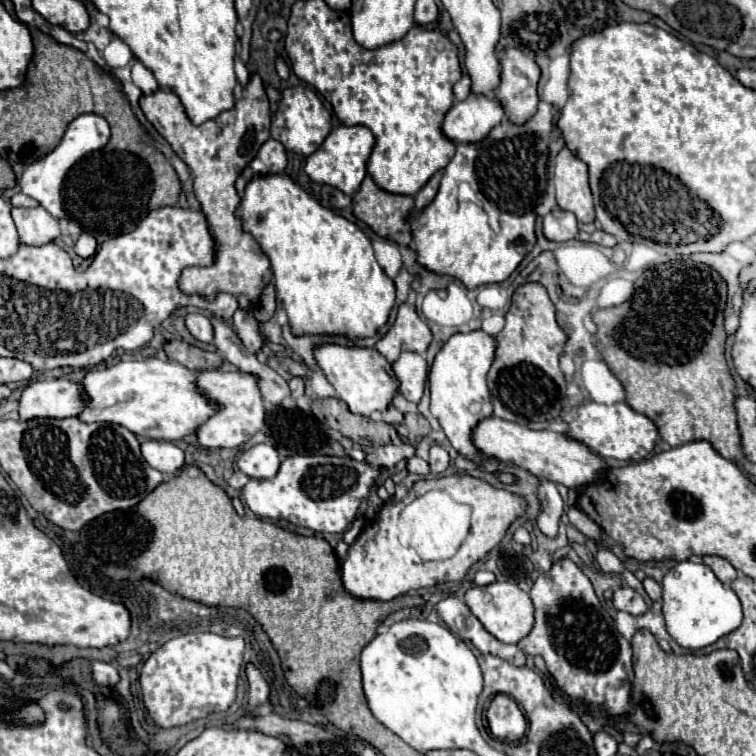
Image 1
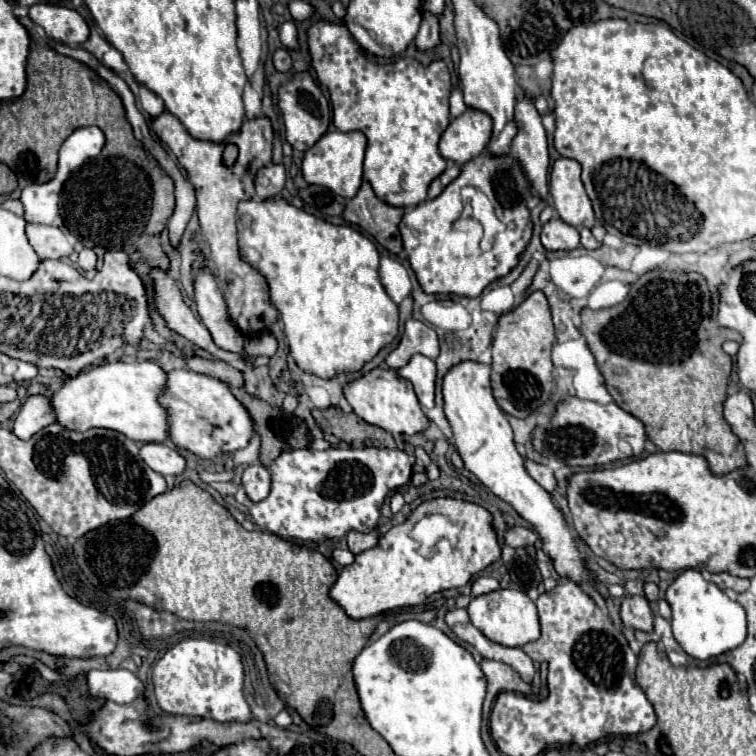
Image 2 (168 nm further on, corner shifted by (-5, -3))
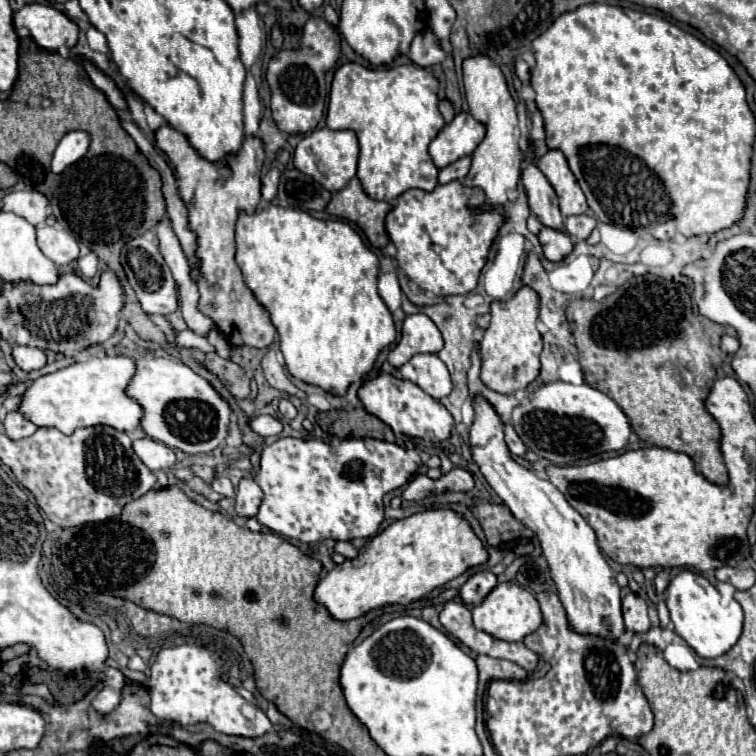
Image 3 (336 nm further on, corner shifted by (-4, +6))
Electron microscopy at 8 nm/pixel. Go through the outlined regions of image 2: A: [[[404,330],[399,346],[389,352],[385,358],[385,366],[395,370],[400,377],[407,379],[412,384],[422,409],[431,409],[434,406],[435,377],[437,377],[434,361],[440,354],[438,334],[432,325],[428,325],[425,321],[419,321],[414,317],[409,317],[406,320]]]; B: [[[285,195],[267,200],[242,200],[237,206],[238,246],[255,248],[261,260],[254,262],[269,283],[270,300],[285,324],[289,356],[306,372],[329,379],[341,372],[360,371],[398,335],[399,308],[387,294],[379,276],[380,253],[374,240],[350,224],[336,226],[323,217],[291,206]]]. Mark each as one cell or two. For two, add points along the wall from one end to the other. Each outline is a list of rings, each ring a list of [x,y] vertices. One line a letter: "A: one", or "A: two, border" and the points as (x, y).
A: two, border (434, 360), (421, 353), (415, 353), (395, 370)
B: one

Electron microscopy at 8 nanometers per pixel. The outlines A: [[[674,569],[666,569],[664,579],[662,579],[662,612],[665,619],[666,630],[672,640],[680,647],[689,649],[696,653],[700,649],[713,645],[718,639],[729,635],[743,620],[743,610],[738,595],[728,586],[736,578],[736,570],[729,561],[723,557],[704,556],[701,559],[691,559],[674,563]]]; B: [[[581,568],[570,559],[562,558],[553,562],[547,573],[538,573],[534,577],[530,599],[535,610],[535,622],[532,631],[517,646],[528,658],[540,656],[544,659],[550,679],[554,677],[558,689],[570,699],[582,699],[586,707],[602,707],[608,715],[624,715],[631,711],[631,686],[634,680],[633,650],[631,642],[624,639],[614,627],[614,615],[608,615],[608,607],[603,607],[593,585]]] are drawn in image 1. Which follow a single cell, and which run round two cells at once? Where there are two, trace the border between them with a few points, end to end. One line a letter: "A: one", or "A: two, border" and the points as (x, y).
A: two, border (699, 560), (706, 564), (727, 585)
B: one

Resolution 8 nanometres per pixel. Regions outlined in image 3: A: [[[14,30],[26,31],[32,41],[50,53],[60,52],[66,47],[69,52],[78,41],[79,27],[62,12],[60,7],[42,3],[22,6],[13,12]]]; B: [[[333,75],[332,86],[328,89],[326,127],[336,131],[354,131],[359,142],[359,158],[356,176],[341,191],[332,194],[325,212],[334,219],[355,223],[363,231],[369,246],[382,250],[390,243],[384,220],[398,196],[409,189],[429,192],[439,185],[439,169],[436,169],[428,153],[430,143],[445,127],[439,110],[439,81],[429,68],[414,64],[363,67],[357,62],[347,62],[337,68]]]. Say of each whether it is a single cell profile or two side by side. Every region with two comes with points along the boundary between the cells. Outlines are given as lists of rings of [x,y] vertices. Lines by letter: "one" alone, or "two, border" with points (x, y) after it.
A: one
B: two, border (355, 177), (359, 181), (361, 188), (369, 196), (391, 204)

